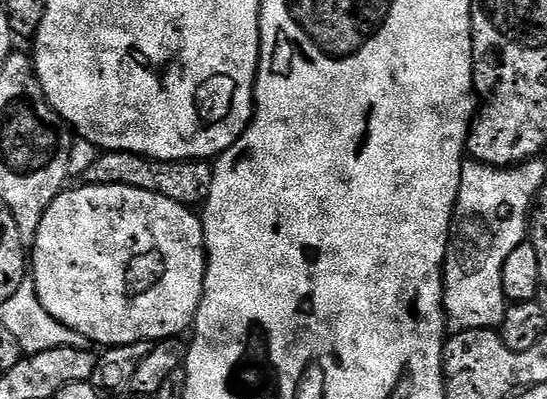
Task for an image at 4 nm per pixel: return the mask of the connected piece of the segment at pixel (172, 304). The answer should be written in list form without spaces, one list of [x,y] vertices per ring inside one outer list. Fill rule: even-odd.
[[[86,184],[82,188],[63,190],[55,198],[52,206],[40,218],[40,226],[36,230],[32,241],[32,281],[36,288],[39,302],[44,310],[56,318],[64,326],[71,329],[75,337],[91,340],[101,346],[113,346],[142,341],[157,342],[169,340],[183,335],[182,331],[189,329],[194,323],[194,315],[198,313],[200,298],[204,290],[206,277],[206,243],[204,230],[197,211],[191,210],[180,202],[172,202],[172,198],[164,198],[148,190],[136,190],[132,186],[100,186],[99,184]]]

